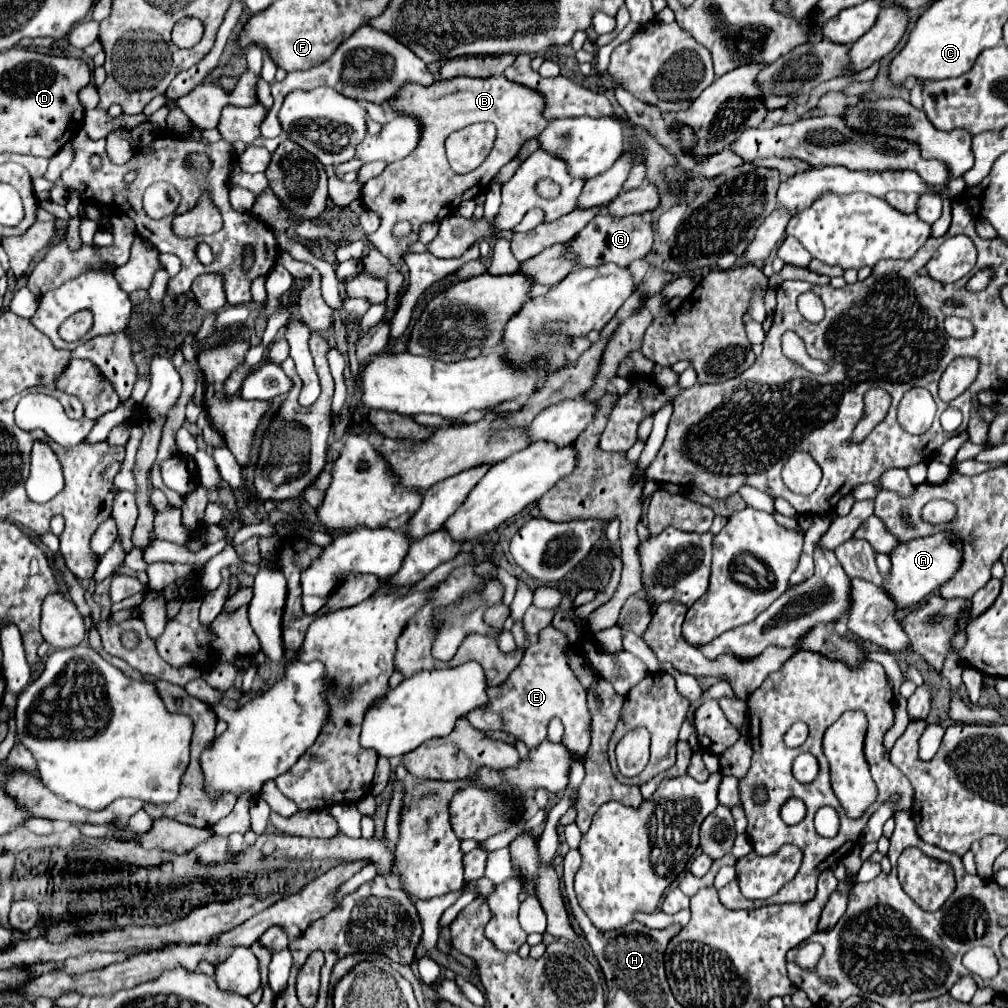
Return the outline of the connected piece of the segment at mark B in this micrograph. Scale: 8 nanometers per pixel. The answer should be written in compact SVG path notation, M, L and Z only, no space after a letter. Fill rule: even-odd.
M459 76L457 80L439 80L427 88L419 84L405 84L399 90L397 102L391 106L401 114L411 114L423 122L423 136L419 146L405 160L389 164L383 174L365 182L361 200L367 210L373 210L381 218L377 232L367 236L367 242L379 250L395 270L401 268L403 256L409 254L409 244L419 240L419 230L425 222L441 222L445 216L457 210L465 200L477 198L493 182L501 166L513 160L525 140L539 136L547 128L547 118L543 116L547 100L543 94L527 88L523 84L511 82L505 76L491 78L467 78ZM475 122L493 122L497 126L497 140L487 156L487 160L469 174L455 174L445 156L445 140L449 134L457 132ZM401 196L403 202L395 204L393 200ZM399 220L409 220L413 234L403 240L393 240L391 230Z

